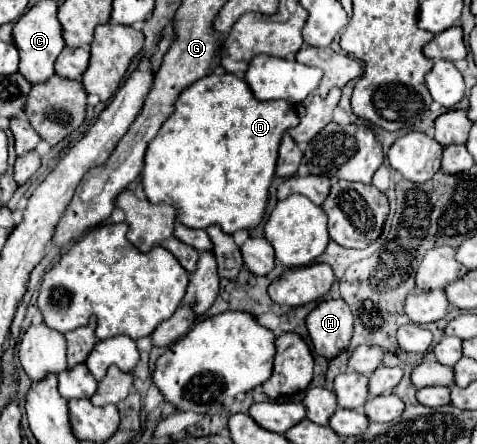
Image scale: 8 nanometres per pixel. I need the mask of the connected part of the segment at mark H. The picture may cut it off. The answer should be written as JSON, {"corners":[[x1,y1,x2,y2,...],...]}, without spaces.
{"corners":[[323,300,307,314,305,320,319,356,333,358,349,346,353,334,353,314,345,300]]}

